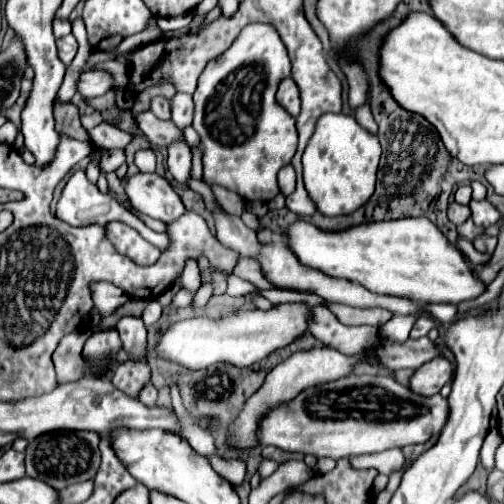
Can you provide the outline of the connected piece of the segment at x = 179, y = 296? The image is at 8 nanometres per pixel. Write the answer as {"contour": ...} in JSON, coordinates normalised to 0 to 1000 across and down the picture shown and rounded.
{"contour":[[[355,575],[339,599],[339,607],[375,607],[383,603],[383,591],[387,591],[387,579],[375,579],[375,575]]]}

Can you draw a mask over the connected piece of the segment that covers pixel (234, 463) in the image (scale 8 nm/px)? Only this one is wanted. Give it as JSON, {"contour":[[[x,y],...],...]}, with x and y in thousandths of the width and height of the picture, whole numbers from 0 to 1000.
{"contour":[[[415,905],[415,917],[427,937],[435,937],[442,948],[462,952],[466,964],[478,964],[490,944],[490,921],[478,909],[438,909],[438,905]]]}

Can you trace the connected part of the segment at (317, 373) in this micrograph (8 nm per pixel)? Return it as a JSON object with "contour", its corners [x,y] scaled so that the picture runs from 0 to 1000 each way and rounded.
{"contour":[[[621,690],[613,698],[585,698],[581,706],[573,706],[569,714],[562,714],[554,726],[546,726],[530,750],[526,750],[526,762],[506,778],[506,786],[498,786],[482,810],[482,817],[474,821],[474,829],[462,837],[458,845],[458,881],[462,885],[474,885],[474,889],[494,889],[494,885],[510,885],[510,873],[506,873],[506,853],[510,853],[510,837],[514,829],[542,806],[558,802],[558,798],[569,798],[577,790],[585,790],[601,770],[613,770],[613,766],[625,766],[625,762],[637,762],[637,758],[657,758],[657,754],[669,754],[669,750],[681,750],[696,738],[700,722],[712,718],[712,710],[692,710],[692,706],[681,706],[677,698],[661,694],[661,690]]]}

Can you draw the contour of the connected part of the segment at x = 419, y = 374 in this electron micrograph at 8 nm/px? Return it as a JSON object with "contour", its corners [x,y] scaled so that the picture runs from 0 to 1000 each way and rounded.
{"contour":[[[871,706],[823,734],[823,742],[812,754],[812,770],[823,782],[855,786],[867,782],[895,754],[895,742],[899,742],[899,722],[883,706]]]}

